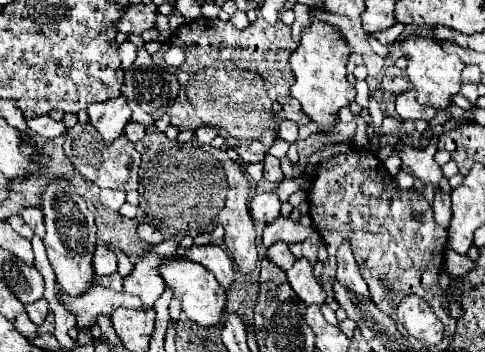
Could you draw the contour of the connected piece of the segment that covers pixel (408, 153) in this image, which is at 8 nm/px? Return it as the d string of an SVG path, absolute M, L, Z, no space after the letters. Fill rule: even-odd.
M430 140L430 144L424 150L412 148L412 146L402 146L402 150L398 152L400 160L402 160L402 168L412 170L412 174L432 186L438 186L440 180L444 178L440 166L434 162L434 152L436 152L436 142Z

